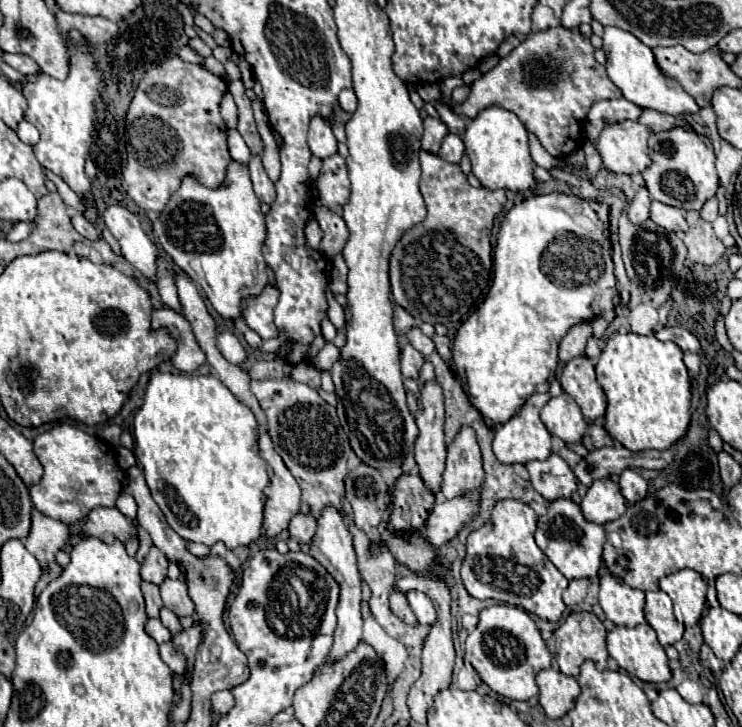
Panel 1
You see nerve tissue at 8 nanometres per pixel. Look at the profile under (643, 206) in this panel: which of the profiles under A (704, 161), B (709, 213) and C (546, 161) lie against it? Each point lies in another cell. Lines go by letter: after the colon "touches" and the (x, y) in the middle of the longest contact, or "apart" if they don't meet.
A: touches (648, 192)
B: apart
C: apart

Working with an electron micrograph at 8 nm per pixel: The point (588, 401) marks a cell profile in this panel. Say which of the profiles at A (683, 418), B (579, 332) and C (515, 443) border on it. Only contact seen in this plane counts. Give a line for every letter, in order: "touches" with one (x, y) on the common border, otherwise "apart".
A: touches (601, 388)
B: touches (572, 358)
C: touches (560, 384)

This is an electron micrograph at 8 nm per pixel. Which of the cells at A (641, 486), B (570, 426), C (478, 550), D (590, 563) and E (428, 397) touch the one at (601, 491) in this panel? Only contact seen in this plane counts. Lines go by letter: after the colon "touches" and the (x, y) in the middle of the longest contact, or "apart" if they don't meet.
A: touches (621, 493)
B: apart
C: apart
D: touches (585, 517)
E: apart

